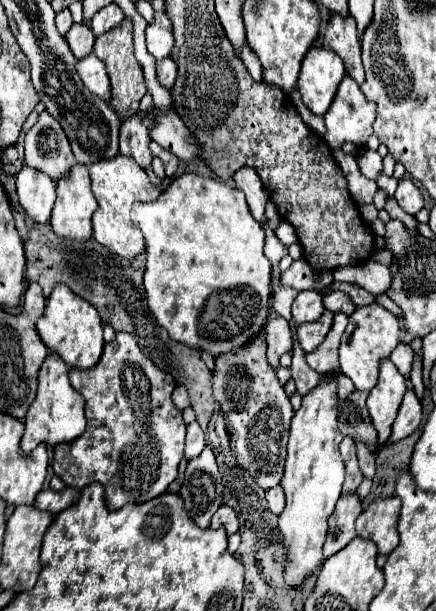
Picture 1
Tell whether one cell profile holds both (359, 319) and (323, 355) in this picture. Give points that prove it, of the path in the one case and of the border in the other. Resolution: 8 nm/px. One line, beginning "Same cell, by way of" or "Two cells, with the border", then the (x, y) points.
Two cells, with the border (339, 373), (339, 347), (342, 336), (344, 335), (346, 326), (349, 322), (349, 315)

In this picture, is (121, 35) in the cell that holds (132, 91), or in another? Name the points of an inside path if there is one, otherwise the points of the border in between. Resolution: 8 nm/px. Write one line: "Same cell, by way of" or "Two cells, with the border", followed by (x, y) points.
Same cell, by way of (121, 64)

